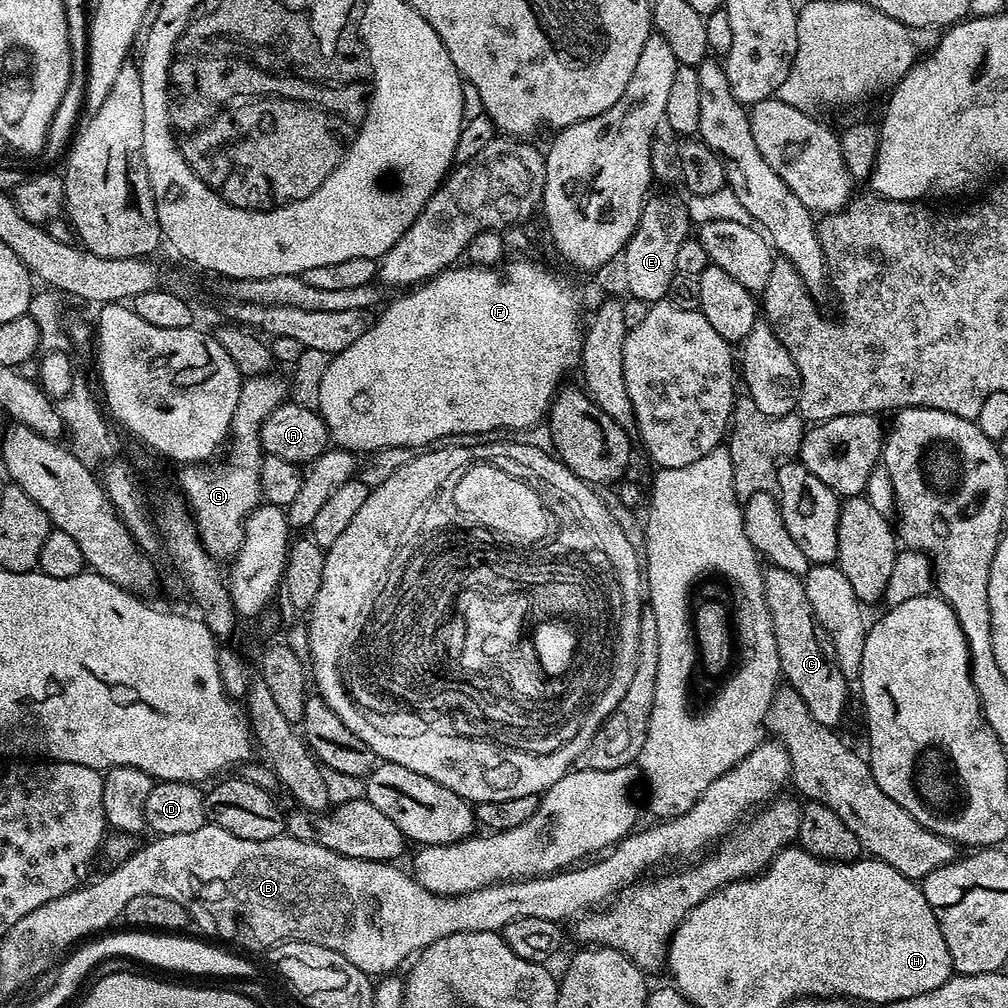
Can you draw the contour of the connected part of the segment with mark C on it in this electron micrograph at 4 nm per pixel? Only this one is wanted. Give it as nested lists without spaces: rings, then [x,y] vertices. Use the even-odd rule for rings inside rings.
[[[768,566],[764,568],[764,597],[774,626],[774,642],[778,646],[780,671],[787,687],[794,689],[806,702],[806,710],[814,722],[839,729],[840,719],[848,708],[850,680],[843,676],[835,660],[834,646],[814,616],[810,601],[806,598],[804,581],[789,570]]]

